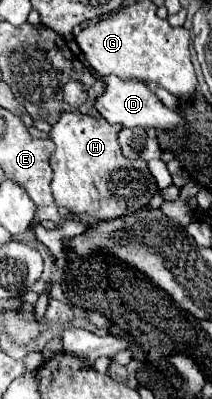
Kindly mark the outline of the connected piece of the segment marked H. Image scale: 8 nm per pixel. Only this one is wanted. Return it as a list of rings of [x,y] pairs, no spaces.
[[[64,113],[52,125],[50,139],[56,145],[50,157],[54,171],[52,193],[60,207],[72,213],[86,213],[94,221],[116,219],[126,211],[136,211],[148,205],[150,193],[156,193],[156,181],[150,175],[146,161],[130,161],[122,155],[116,141],[120,127],[106,123],[106,119],[84,113]]]

